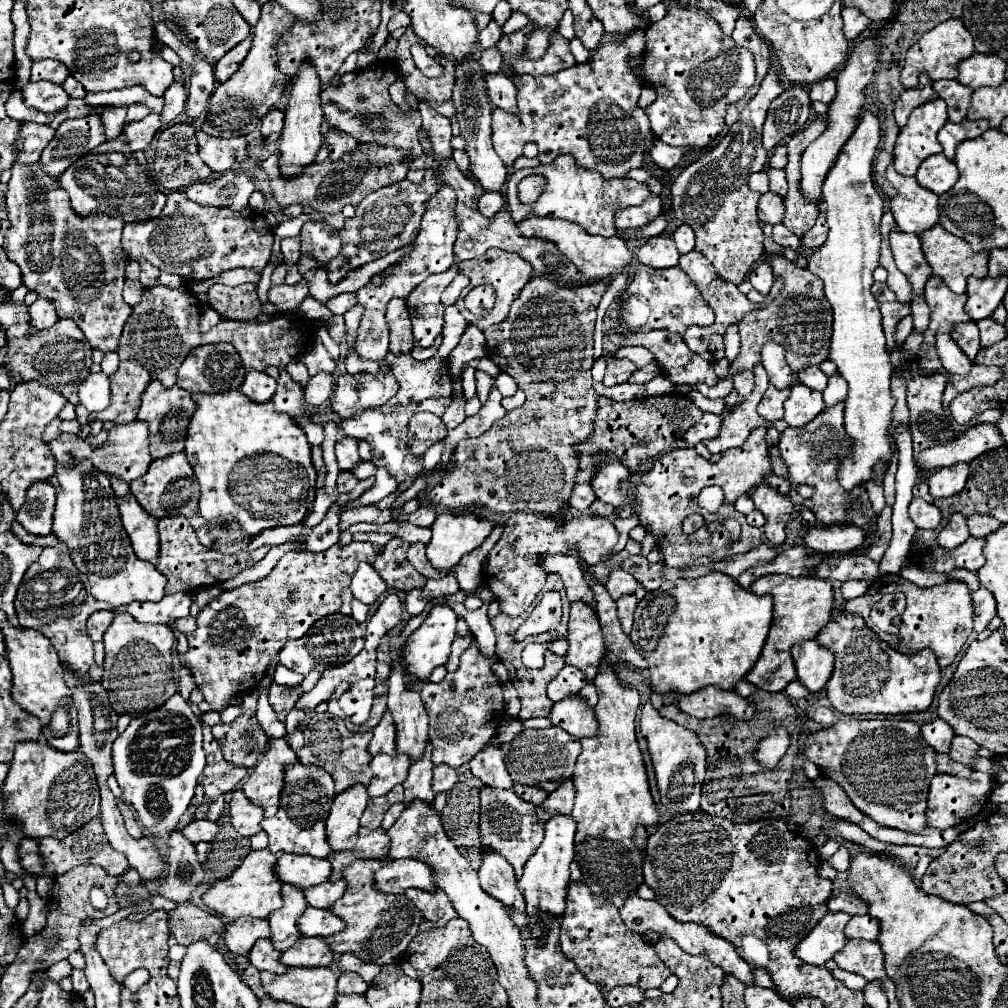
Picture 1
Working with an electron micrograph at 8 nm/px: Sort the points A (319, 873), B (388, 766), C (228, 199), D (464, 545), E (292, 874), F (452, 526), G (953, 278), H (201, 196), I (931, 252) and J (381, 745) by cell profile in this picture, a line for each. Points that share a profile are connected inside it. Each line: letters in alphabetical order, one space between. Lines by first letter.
A E
B
C H
D F
G I
J

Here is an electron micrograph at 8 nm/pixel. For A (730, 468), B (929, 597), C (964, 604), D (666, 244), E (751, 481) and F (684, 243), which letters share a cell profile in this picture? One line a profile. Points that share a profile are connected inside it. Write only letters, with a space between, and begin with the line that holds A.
A E
B C
D
F

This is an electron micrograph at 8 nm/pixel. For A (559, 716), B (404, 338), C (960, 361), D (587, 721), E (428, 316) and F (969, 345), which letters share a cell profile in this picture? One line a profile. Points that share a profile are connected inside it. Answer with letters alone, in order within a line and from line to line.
A D
B
C
E
F

